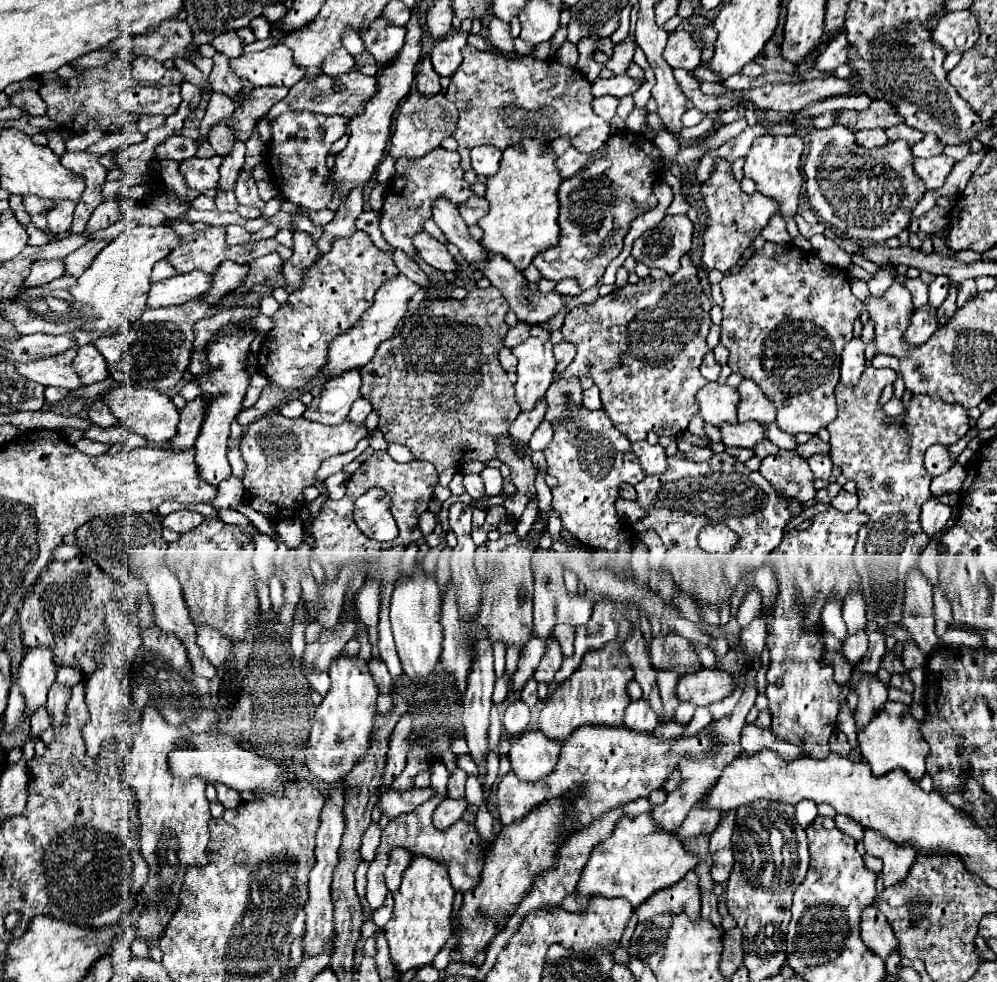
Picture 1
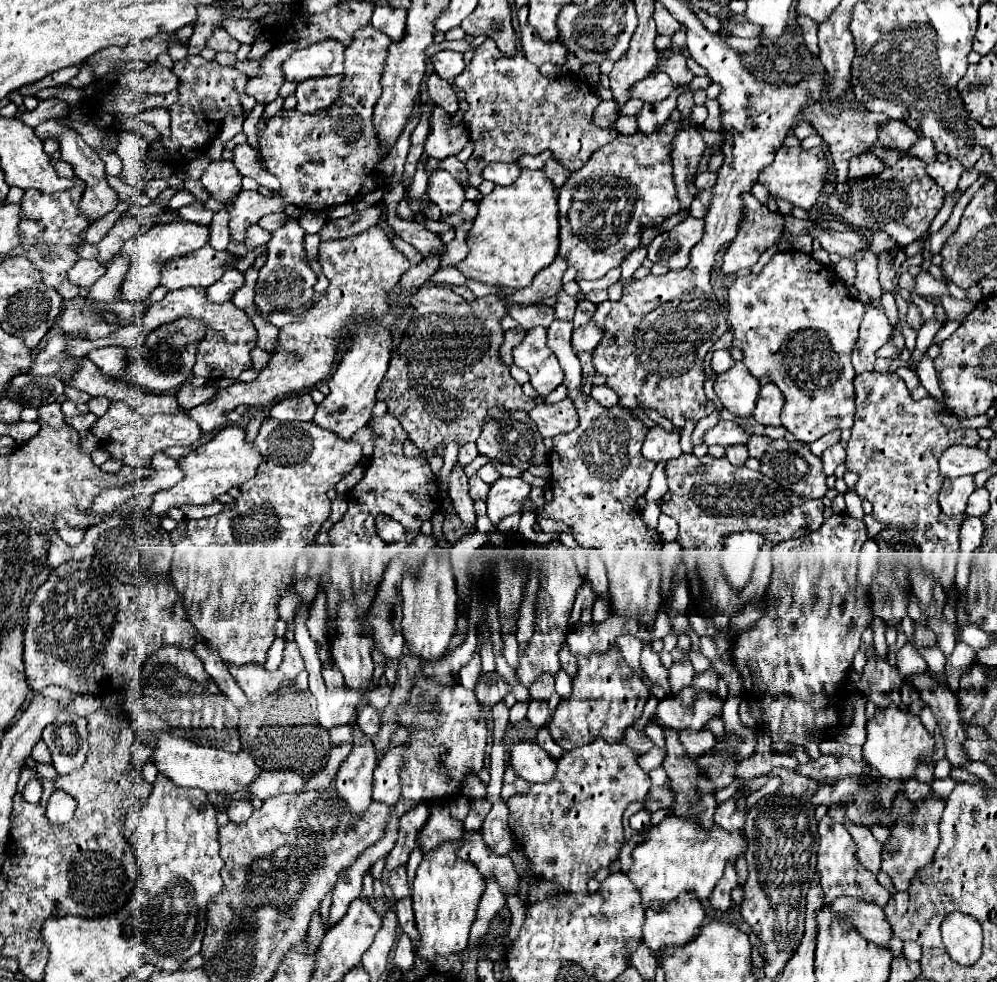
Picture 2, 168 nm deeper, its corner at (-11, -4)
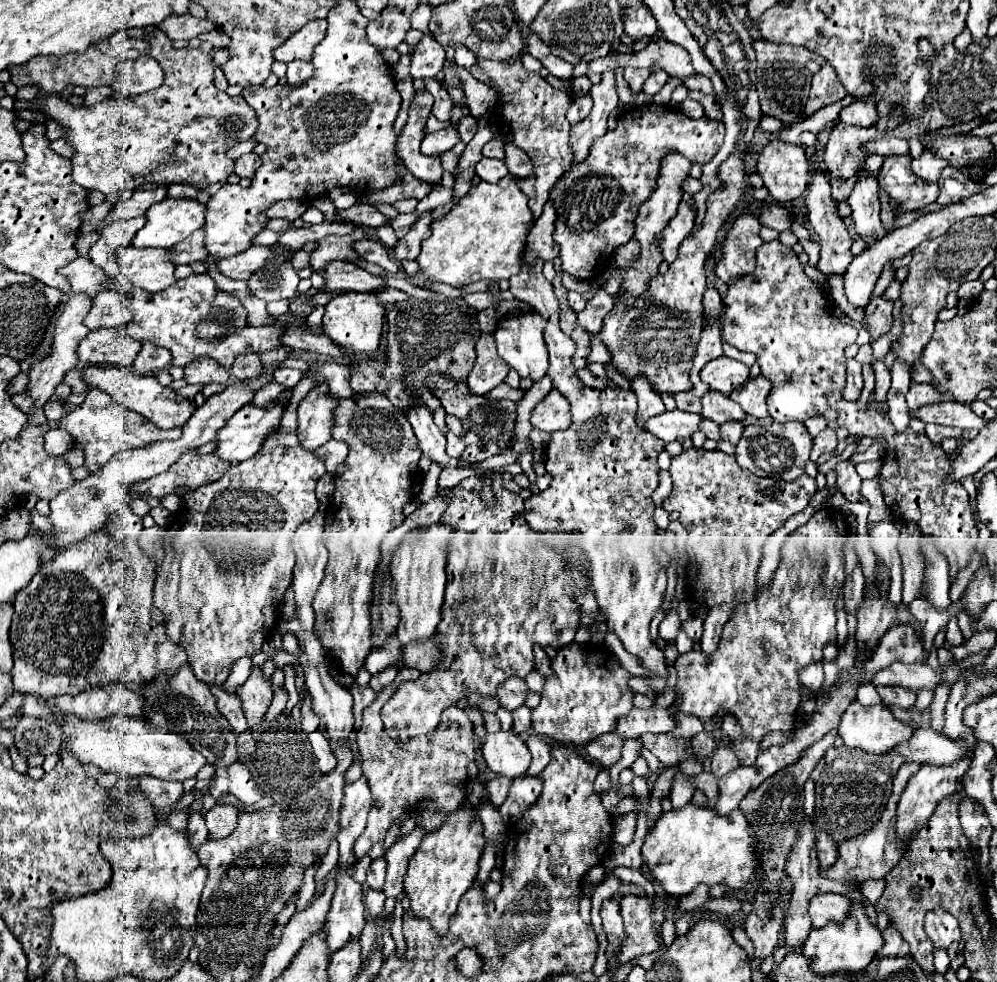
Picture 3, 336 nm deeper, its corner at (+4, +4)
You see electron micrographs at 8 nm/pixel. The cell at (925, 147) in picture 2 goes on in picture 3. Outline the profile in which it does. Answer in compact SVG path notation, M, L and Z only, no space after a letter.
M878 139L868 143L868 153L878 153L878 155L908 155L910 147L906 139Z

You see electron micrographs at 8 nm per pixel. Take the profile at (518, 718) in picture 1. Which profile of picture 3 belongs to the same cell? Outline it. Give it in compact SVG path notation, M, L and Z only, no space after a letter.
M528 735L526 745L532 753L532 763L530 763L526 775L538 775L550 761L550 745L540 735Z

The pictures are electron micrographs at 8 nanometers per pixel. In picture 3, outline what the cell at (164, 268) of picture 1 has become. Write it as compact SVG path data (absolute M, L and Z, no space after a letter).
M76 257L72 263L68 263L66 267L60 267L60 273L70 281L72 291L80 291L86 295L98 295L104 287L106 289L118 289L124 293L132 291L132 283L126 279L118 279L116 283L108 283L108 279L104 277L104 271L100 267L96 267L88 257Z

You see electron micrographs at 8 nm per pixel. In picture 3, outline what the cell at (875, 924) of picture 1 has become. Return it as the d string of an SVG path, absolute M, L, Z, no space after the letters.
M822 893L810 899L808 913L812 917L814 927L824 927L830 921L844 921L852 909L852 901L846 895Z

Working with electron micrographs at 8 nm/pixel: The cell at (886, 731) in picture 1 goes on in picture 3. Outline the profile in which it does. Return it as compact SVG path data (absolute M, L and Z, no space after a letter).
M852 701L848 705L848 709L844 711L842 715L842 721L840 721L840 727L838 727L838 733L840 737L844 739L844 745L846 747L856 747L856 749L862 749L866 753L874 753L874 755L884 755L888 753L890 749L894 749L896 745L908 741L914 733L914 729L904 723L904 721L898 721L888 707L884 705L872 705L872 707L864 707L860 705L858 701Z

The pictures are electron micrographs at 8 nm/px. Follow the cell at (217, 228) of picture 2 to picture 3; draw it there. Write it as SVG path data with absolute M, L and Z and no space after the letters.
M200 227L196 233L192 233L188 239L180 241L178 245L174 245L176 251L176 265L182 263L194 263L194 261L202 261L208 257L206 245L204 245L204 227Z

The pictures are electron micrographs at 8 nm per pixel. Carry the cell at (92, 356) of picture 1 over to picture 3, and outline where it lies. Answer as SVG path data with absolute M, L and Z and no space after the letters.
M120 329L90 331L78 345L78 359L84 365L130 367L142 343L128 339Z

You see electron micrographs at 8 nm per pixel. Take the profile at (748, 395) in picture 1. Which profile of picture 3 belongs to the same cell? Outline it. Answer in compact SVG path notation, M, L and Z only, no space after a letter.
M762 375L754 377L754 379L748 379L742 387L738 387L736 391L732 391L730 399L736 401L748 415L754 415L754 417L766 417L768 411L766 411L766 397L770 393L770 383L768 379L764 379Z

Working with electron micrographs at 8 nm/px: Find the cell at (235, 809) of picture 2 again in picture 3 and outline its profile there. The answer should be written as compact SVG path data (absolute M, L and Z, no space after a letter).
M216 803L204 815L206 827L210 831L210 837L224 837L224 835L228 835L228 831L232 831L232 827L236 827L236 815L238 815L238 809L234 805Z

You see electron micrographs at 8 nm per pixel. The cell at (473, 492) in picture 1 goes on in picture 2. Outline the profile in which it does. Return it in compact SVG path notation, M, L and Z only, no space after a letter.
M475 475L475 477L469 479L469 491L471 491L471 497L473 497L475 501L477 501L477 499L485 499L485 497L487 497L487 491L489 491L489 485Z

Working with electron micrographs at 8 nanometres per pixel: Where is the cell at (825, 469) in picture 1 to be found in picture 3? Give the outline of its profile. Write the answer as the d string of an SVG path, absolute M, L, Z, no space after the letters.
M826 427L826 429L814 439L814 447L812 447L812 453L810 453L810 461L816 461L822 453L830 453L830 451L834 451L836 445L838 445L836 431L832 431L830 427Z

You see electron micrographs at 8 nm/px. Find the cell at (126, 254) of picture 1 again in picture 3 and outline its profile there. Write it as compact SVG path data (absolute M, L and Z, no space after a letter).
M170 199L156 203L146 211L146 225L134 235L134 247L166 247L176 245L200 229L206 205L196 199Z

